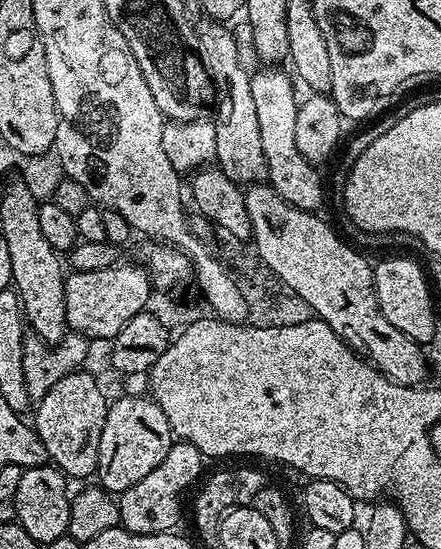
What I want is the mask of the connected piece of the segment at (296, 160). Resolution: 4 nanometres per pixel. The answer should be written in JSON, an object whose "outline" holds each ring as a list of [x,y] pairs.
{"outline":[[[266,65],[263,71],[254,71],[250,76],[252,81],[252,98],[256,104],[256,118],[260,124],[260,141],[264,144],[266,157],[266,176],[269,186],[288,205],[305,211],[321,212],[322,198],[326,191],[322,188],[322,179],[318,176],[319,168],[310,163],[304,153],[296,145],[296,113],[300,95],[294,92],[295,80],[278,71],[277,66]]]}

